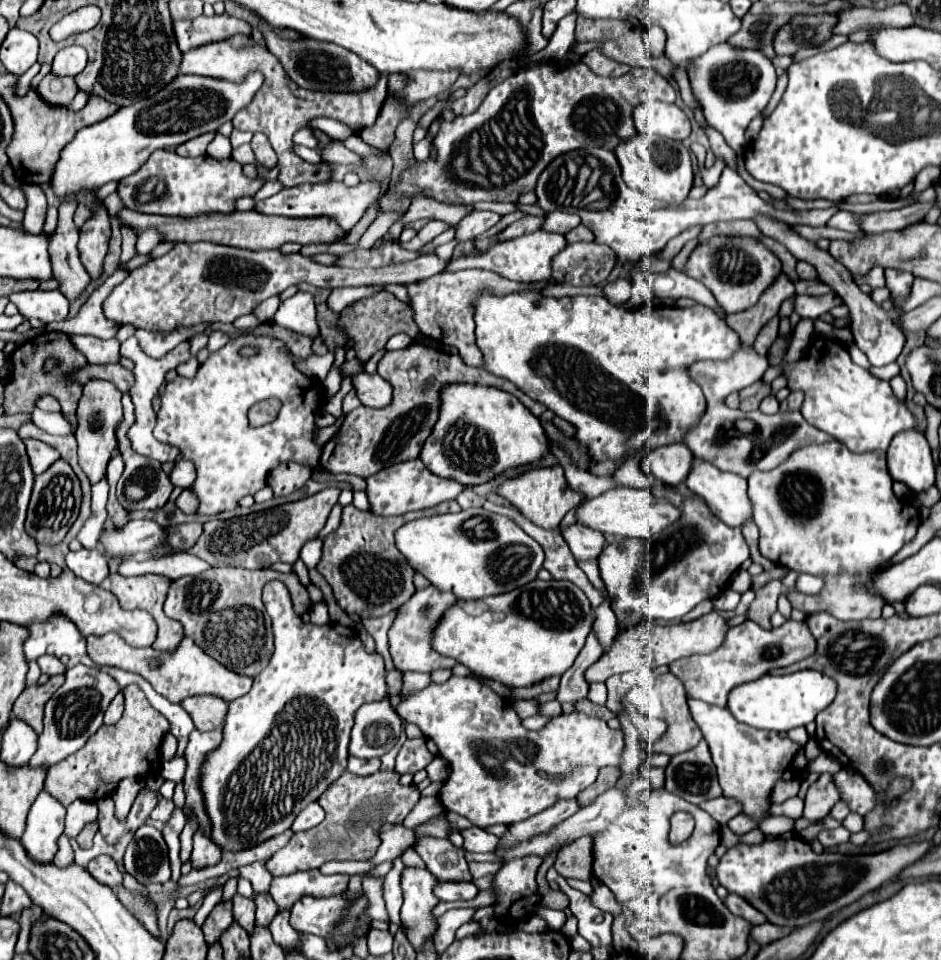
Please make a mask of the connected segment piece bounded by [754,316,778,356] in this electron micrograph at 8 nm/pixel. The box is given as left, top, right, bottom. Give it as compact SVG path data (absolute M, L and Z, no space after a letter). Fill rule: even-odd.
M774 316L764 328L762 328L762 334L758 334L756 338L756 344L754 344L754 350L762 356L766 356L766 352L770 350L770 346L776 342L778 338L778 316Z

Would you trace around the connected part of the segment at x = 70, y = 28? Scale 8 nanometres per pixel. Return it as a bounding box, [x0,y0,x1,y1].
[50,6,100,40]

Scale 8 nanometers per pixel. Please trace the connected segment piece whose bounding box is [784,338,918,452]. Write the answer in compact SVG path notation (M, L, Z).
M818 338L818 344L812 346L806 360L798 360L794 364L788 364L784 368L784 374L788 376L788 388L790 390L804 390L806 398L802 404L802 414L806 410L806 422L814 428L820 428L822 432L830 434L832 438L840 438L852 452L870 452L870 450L888 450L890 440L904 430L918 428L918 418L912 414L912 410L906 406L906 402L900 402L890 384L884 380L874 378L868 370L856 366L850 360L850 354L844 344L824 344L826 340Z

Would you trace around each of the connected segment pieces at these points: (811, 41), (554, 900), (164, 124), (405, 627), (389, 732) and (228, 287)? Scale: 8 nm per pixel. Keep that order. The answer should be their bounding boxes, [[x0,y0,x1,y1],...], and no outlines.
[[774,14,838,56],[536,852,569,911],[50,72,264,200],[388,586,458,672],[350,698,400,760],[104,242,446,332]]

